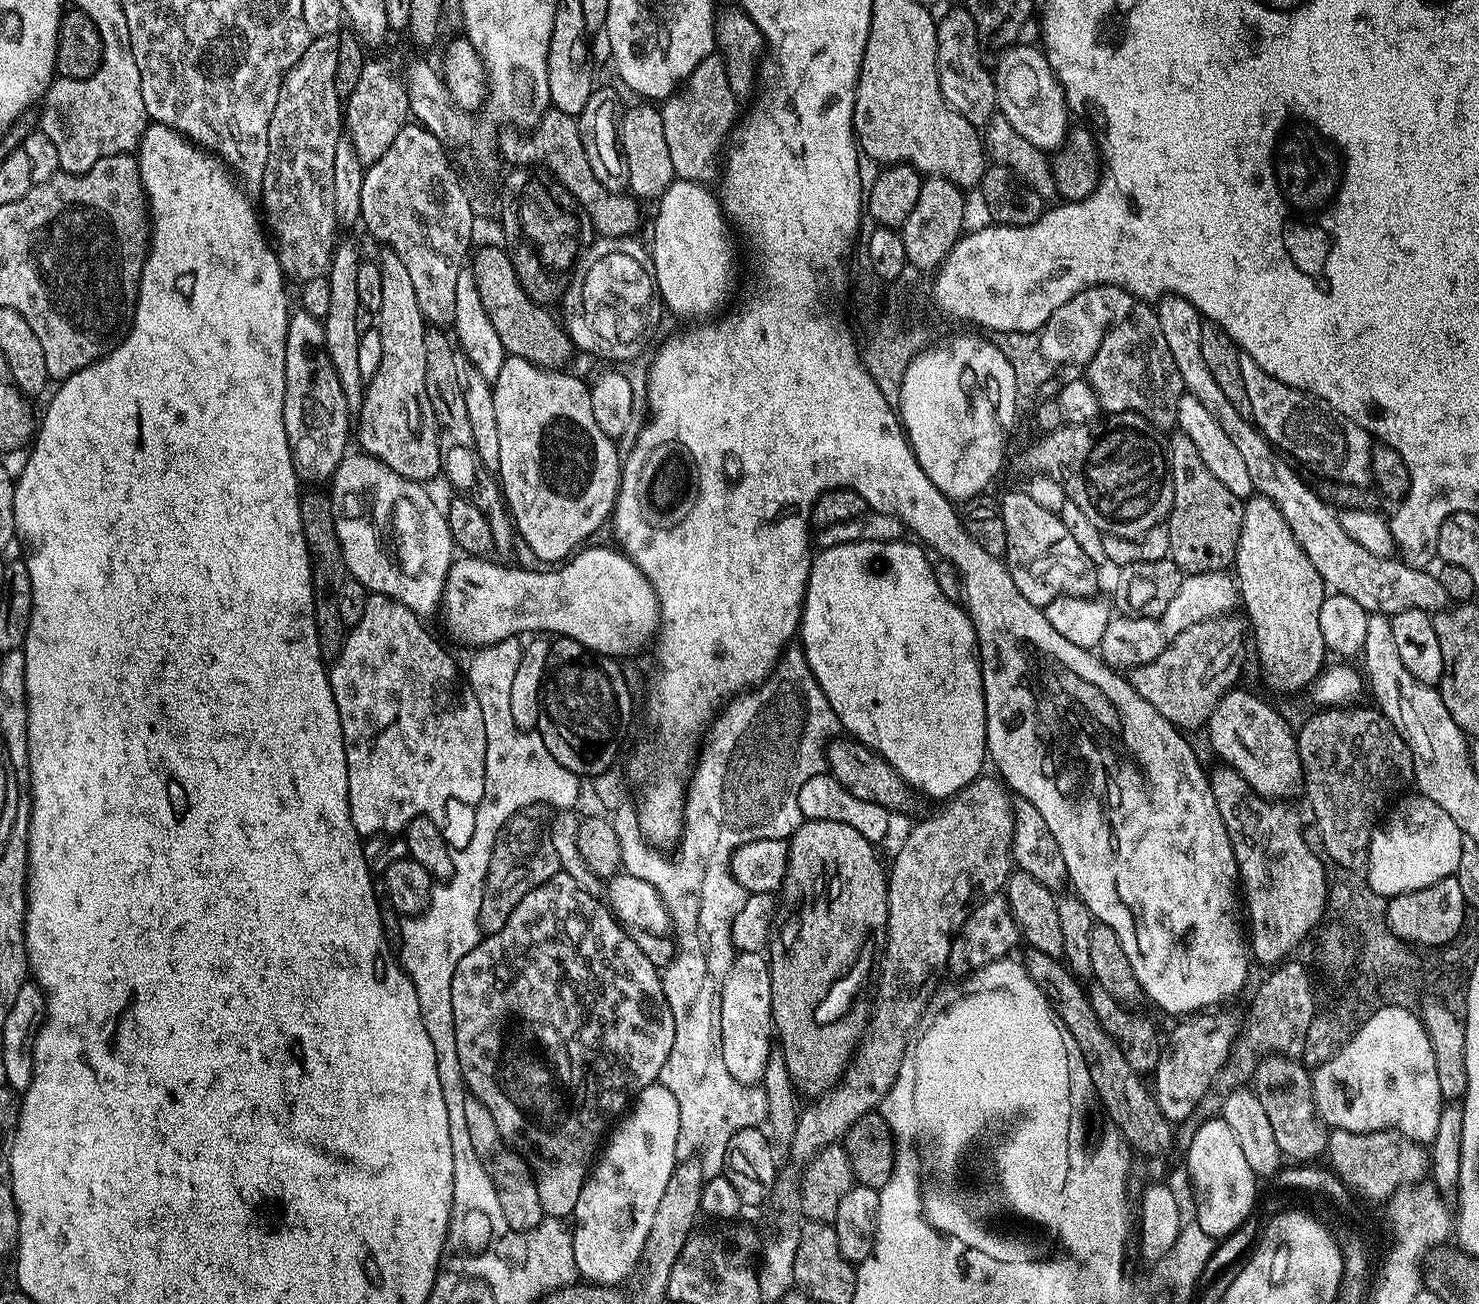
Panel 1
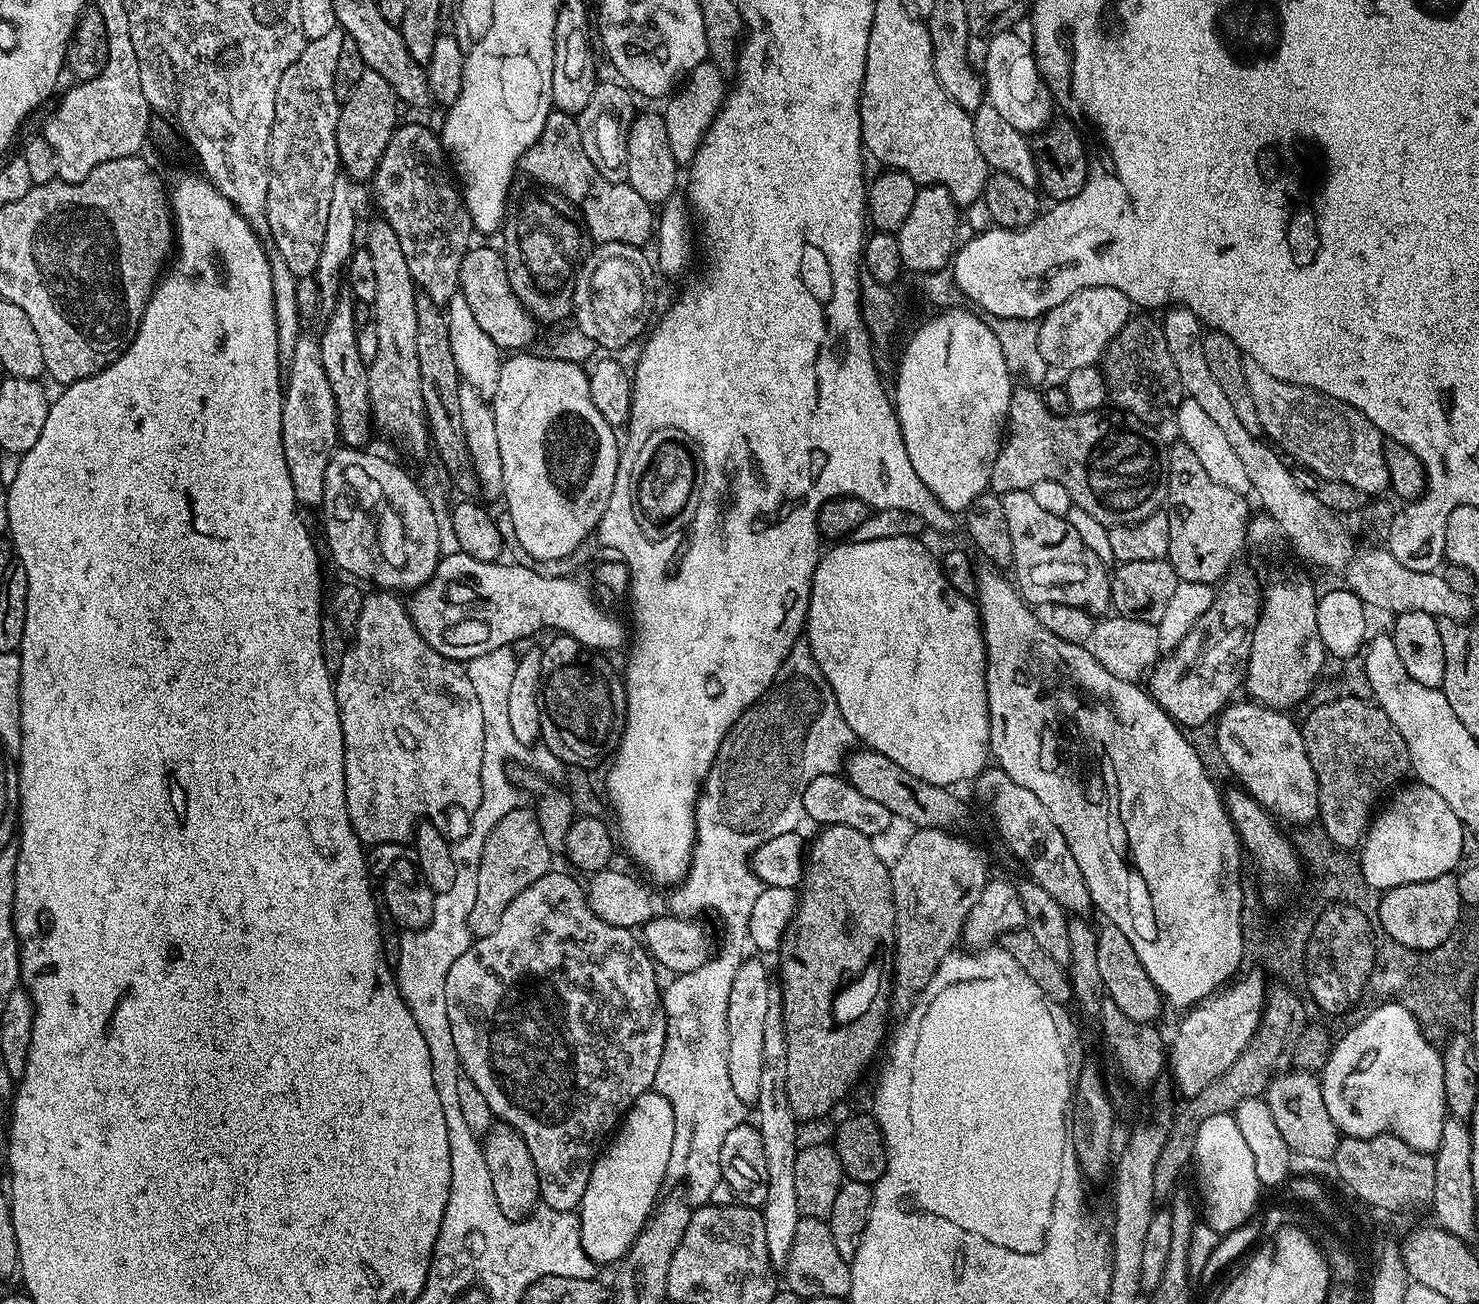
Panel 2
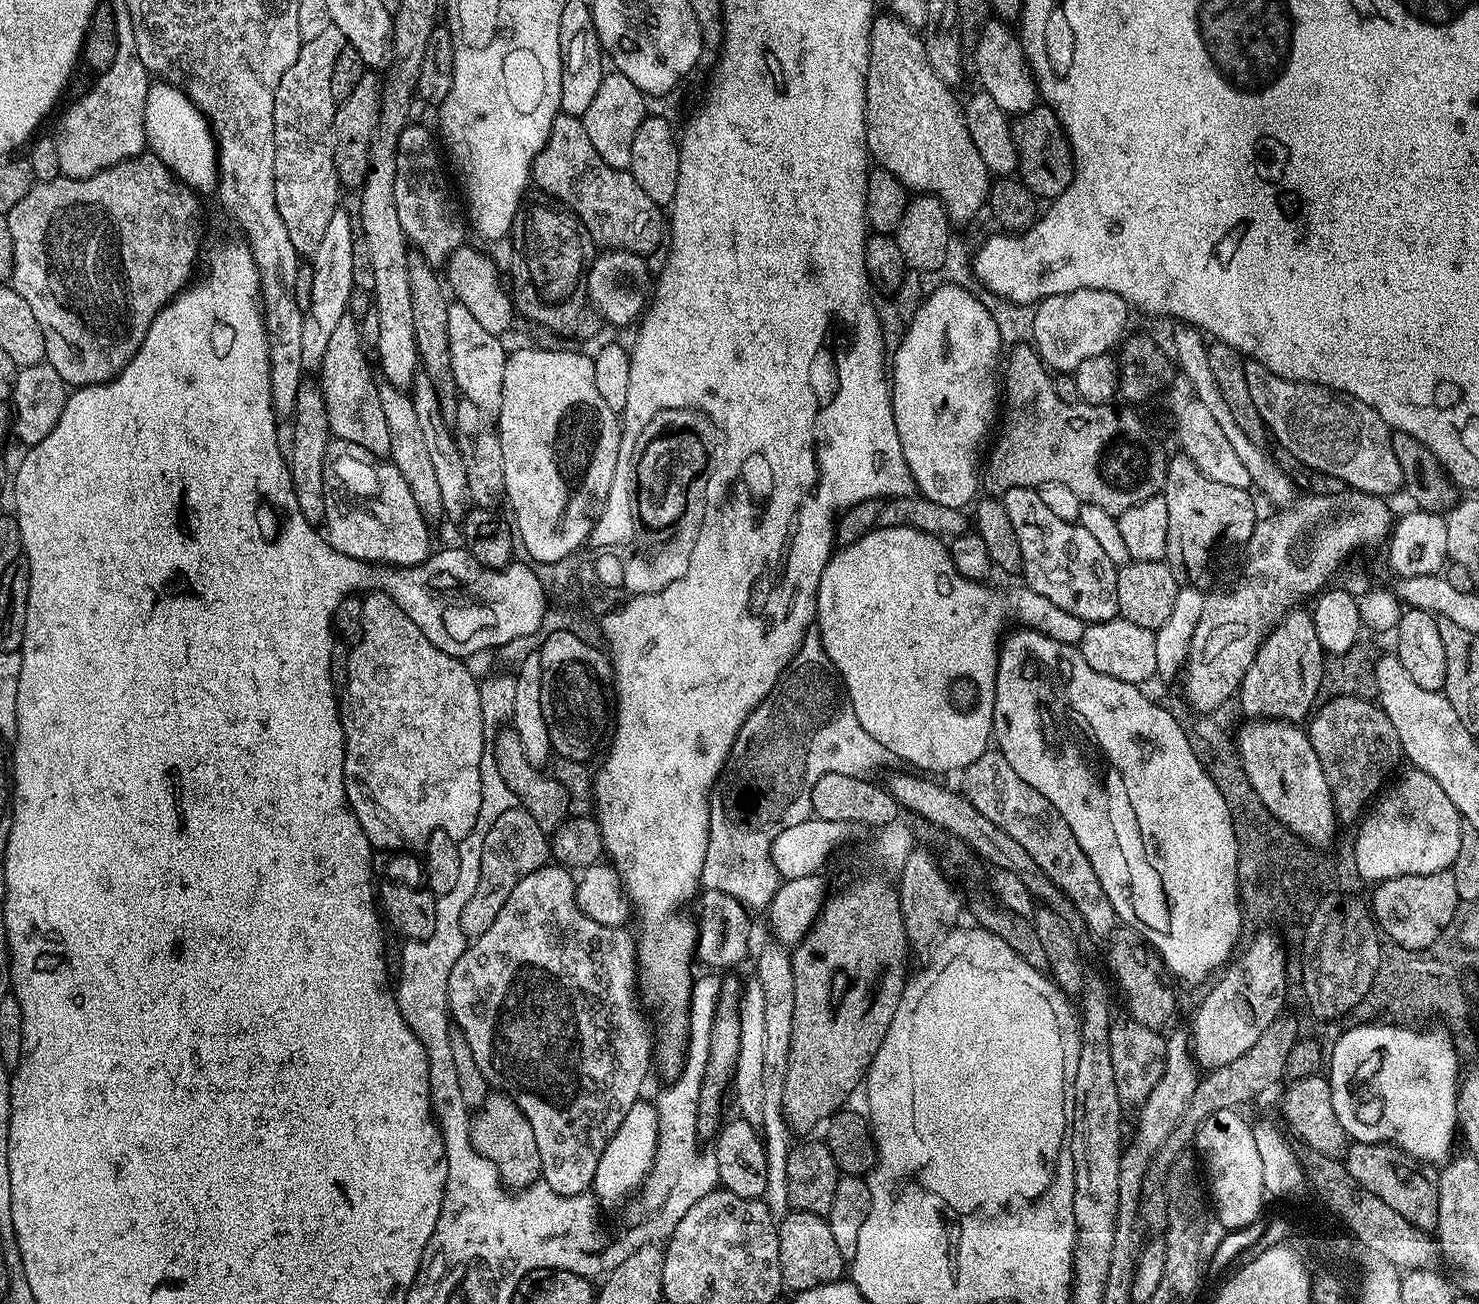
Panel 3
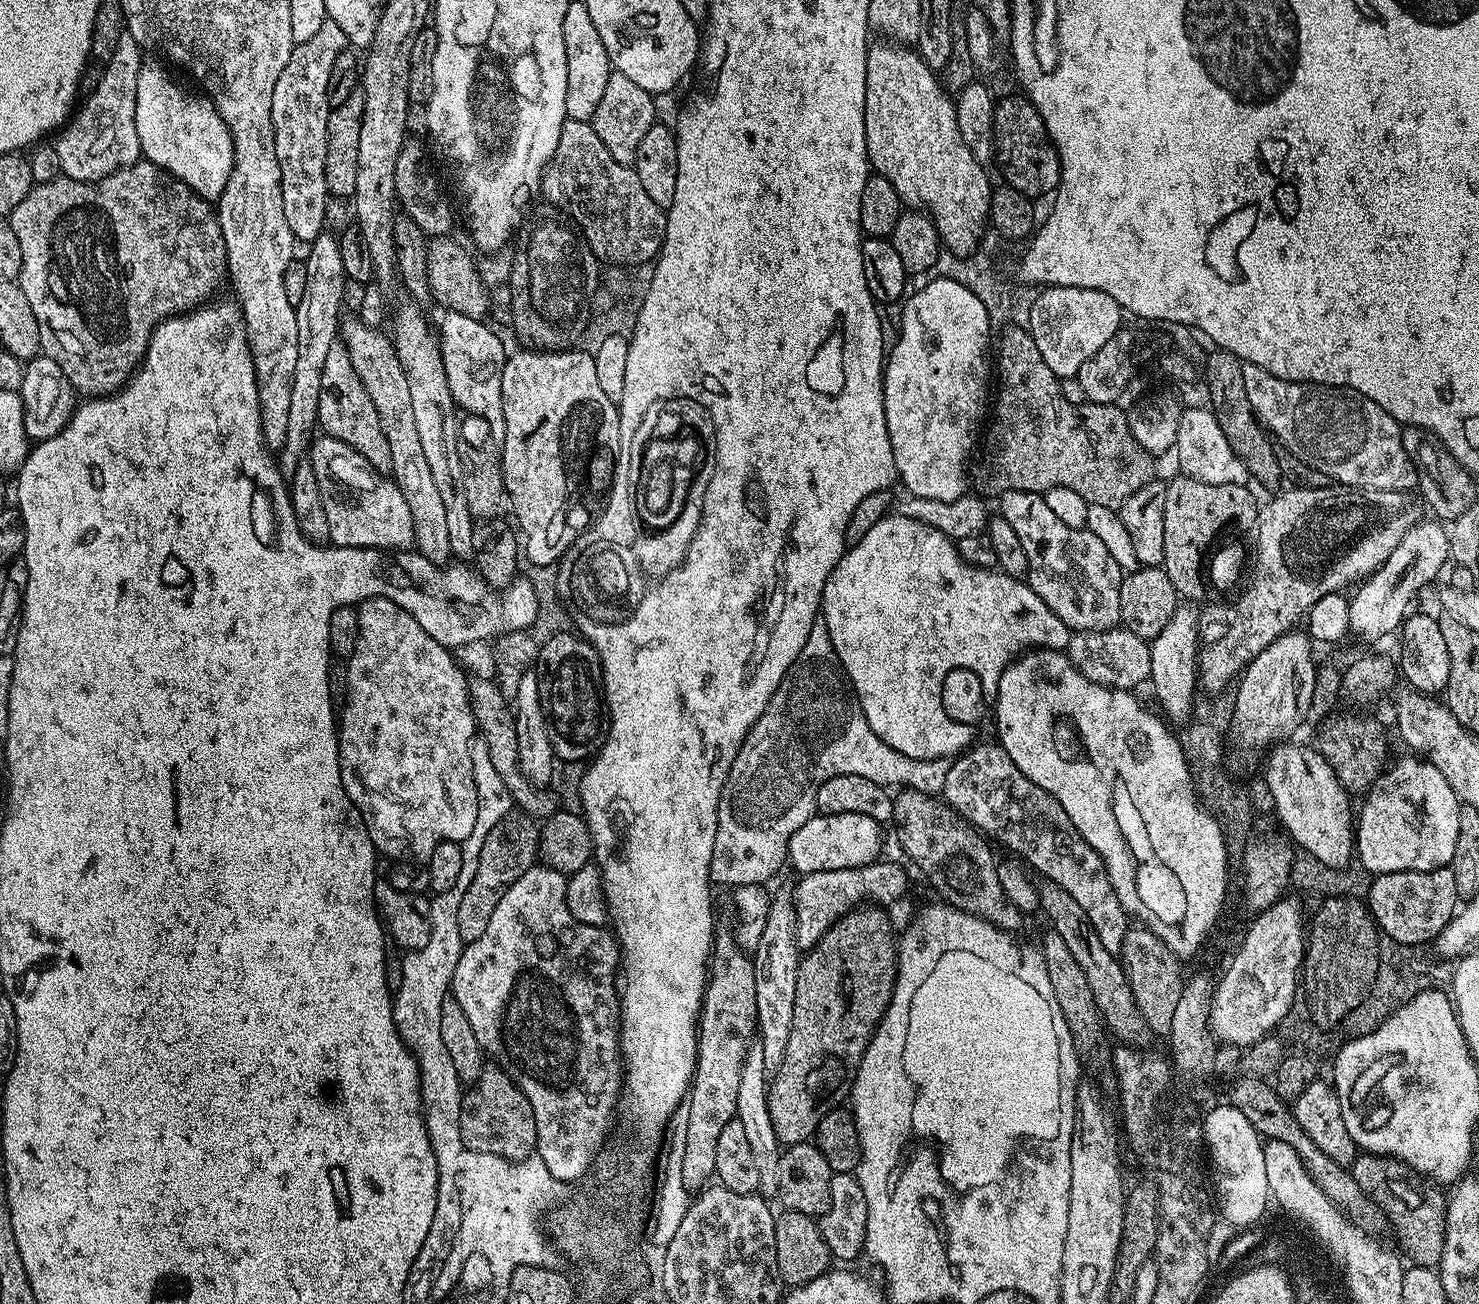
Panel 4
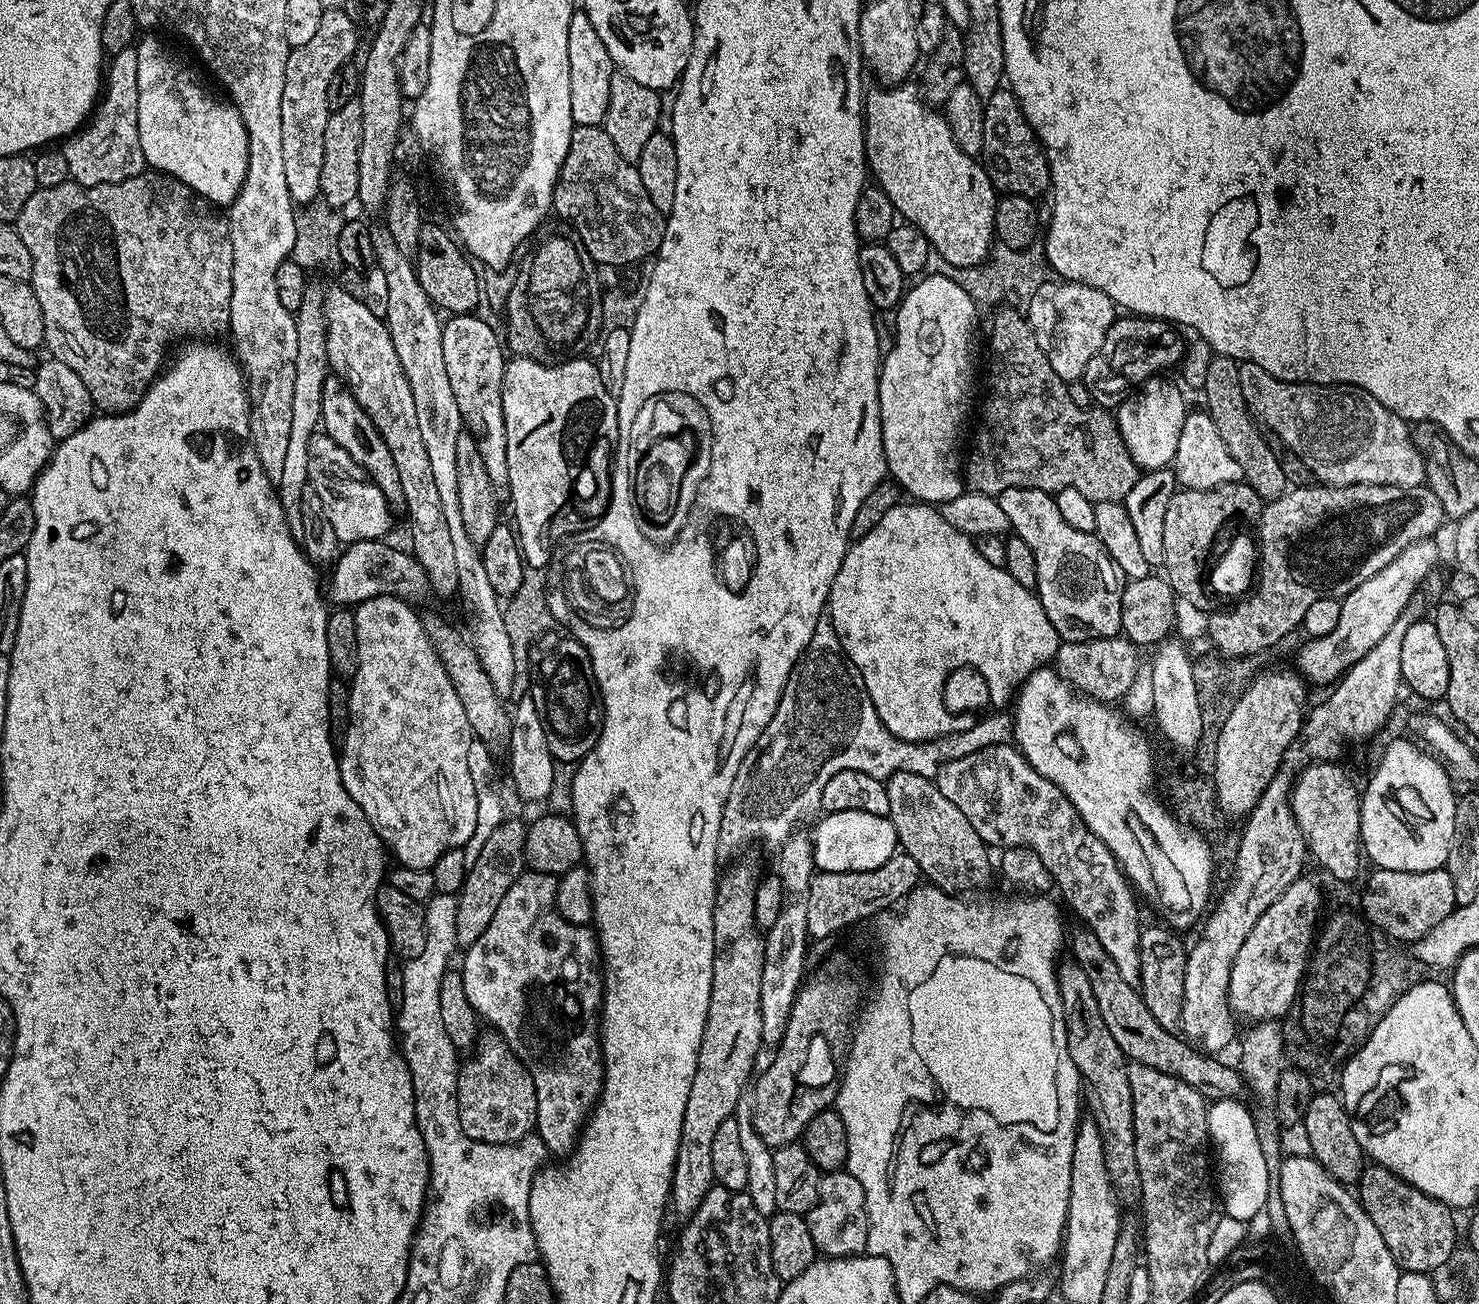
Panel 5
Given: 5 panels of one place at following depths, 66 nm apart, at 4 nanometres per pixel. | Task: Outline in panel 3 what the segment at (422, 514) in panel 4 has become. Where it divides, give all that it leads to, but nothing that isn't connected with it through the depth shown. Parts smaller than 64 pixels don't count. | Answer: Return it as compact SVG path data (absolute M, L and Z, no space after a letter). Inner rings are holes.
M384 386L380 388L382 410L386 410L386 426L390 426L390 463L406 478L406 486L418 502L418 510L422 510L424 519L435 522L444 516L442 497L438 490L438 481L434 475L434 466L430 463L430 453L426 451L426 442L422 438L422 429L418 426L418 414L414 414L411 397L399 388Z

